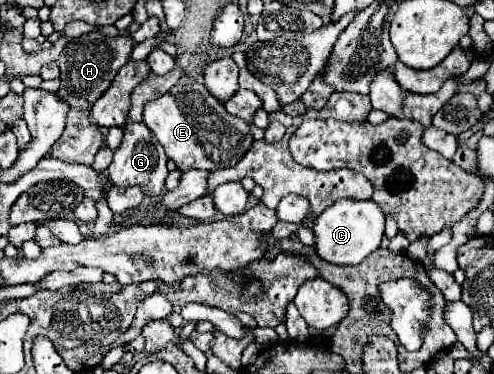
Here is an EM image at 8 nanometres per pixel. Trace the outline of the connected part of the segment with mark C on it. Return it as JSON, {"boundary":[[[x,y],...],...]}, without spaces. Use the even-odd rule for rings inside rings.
{"boundary":[[[342,199],[336,201],[332,207],[322,211],[312,227],[316,237],[316,253],[338,265],[358,265],[364,257],[376,251],[384,239],[384,219],[386,215],[382,209],[372,201],[358,201],[358,199]]]}

